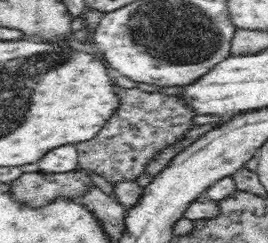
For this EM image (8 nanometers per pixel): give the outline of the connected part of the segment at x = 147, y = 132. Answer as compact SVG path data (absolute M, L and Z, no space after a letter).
M119 88L117 93L121 104L111 120L107 121L95 138L75 145L79 167L88 173L104 177L113 185L121 181L136 182L157 155L166 148L181 143L191 129L200 126L193 122L200 113L179 96L146 93L140 91L140 88Z

